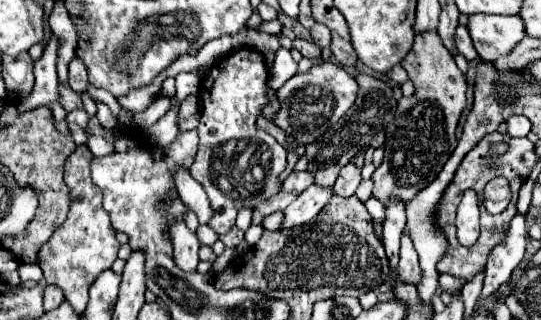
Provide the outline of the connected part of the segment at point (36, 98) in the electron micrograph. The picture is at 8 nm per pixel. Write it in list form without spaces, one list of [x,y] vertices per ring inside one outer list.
[[[50,33],[46,49],[34,65],[36,85],[28,95],[28,101],[22,101],[22,107],[20,107],[22,111],[40,107],[40,105],[50,105],[50,103],[62,103],[60,91],[58,91],[58,75],[56,75],[58,49],[60,49],[60,39],[54,33]]]

